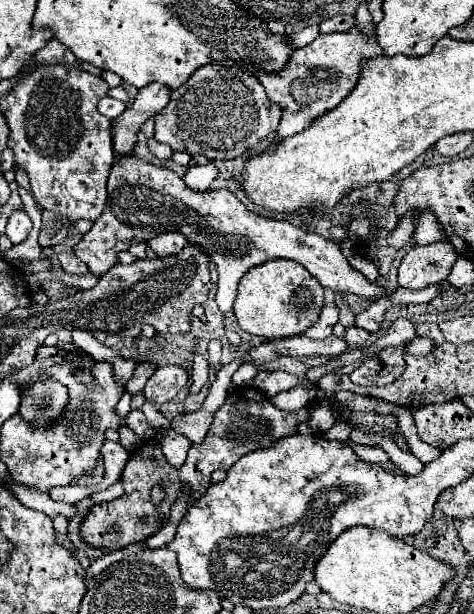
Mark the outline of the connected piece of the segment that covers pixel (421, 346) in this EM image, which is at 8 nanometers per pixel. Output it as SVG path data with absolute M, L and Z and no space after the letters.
M417 337L413 343L409 343L405 347L405 353L411 353L411 355L427 355L431 353L431 349L435 347L435 343L427 337Z

